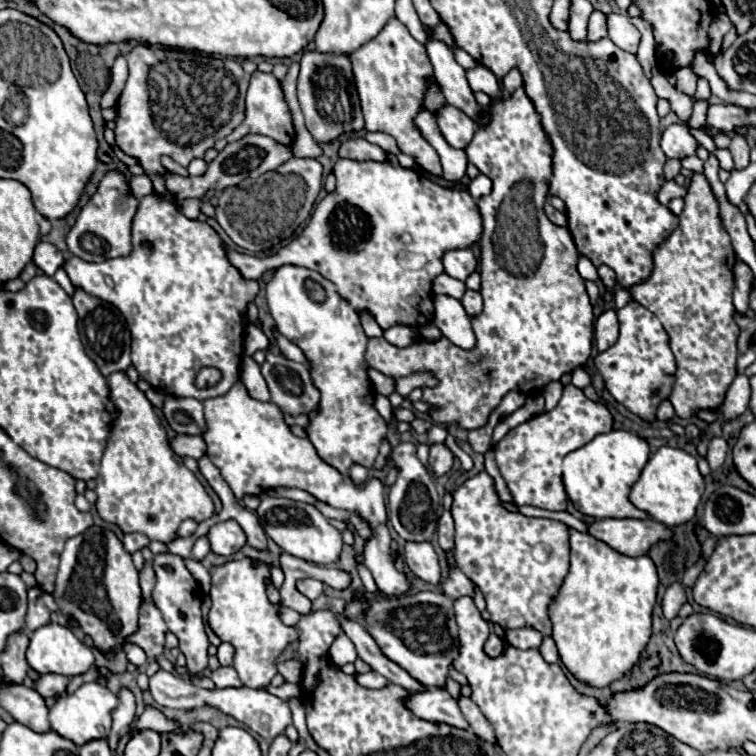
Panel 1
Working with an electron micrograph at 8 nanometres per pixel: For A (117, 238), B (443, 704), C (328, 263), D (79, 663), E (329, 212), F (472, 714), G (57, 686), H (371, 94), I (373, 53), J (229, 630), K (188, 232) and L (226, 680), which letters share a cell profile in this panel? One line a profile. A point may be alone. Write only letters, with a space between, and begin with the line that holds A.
A
B
C E
D
F
G
H I
J
K
L

